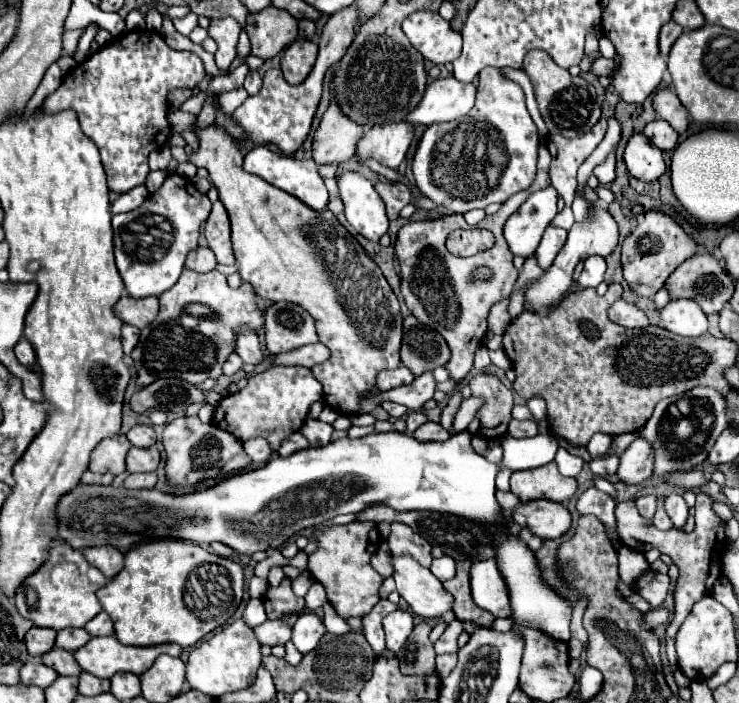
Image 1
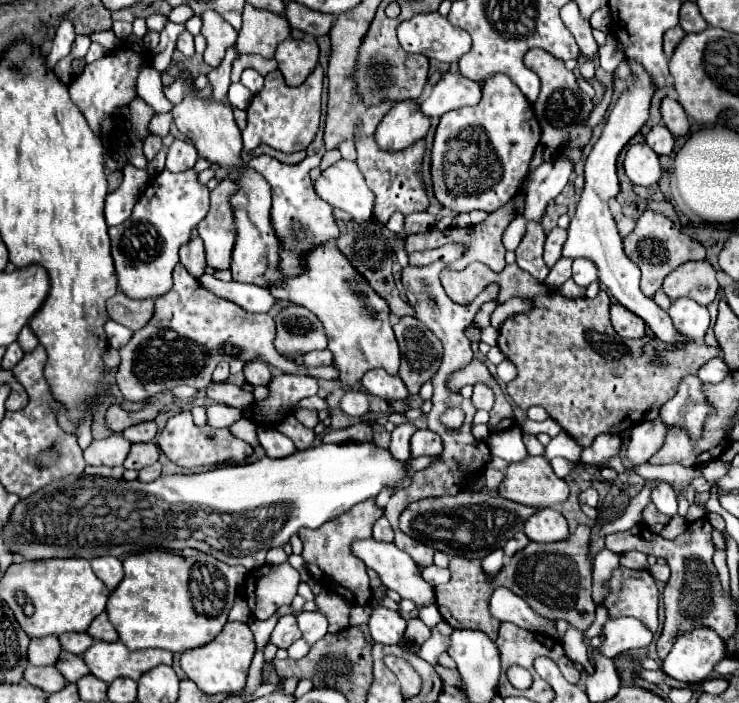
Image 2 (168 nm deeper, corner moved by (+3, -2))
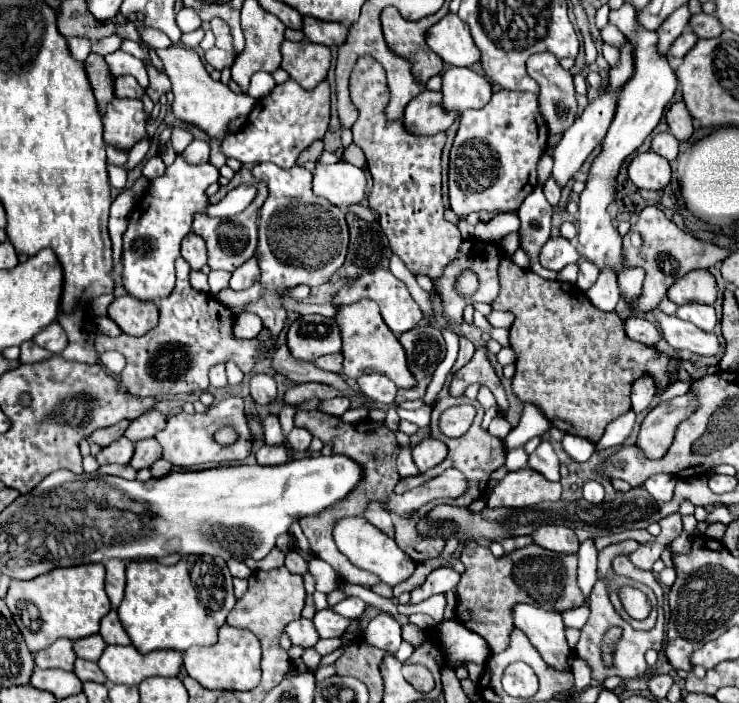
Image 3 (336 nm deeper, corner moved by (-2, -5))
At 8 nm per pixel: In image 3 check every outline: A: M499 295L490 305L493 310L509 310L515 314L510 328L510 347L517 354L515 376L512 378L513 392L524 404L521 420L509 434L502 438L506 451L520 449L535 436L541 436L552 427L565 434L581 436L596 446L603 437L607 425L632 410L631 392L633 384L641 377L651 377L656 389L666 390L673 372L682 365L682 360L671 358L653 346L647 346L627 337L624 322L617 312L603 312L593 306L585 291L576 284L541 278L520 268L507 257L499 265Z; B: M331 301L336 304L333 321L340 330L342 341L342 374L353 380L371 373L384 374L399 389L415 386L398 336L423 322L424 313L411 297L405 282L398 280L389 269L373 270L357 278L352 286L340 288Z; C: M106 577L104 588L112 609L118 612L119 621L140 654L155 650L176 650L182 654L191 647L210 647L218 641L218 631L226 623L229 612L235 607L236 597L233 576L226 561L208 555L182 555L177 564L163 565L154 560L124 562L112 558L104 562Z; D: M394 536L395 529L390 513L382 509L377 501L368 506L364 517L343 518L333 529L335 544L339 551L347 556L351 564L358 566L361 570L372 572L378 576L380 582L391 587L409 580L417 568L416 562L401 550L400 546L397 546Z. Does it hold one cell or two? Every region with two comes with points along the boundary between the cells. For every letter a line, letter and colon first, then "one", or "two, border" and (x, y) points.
A: two, border (524, 405), (527, 403), (534, 405), (552, 426)
B: two, border (335, 303), (352, 302), (362, 297), (369, 297), (378, 306), (384, 323), (397, 337)
C: two, border (126, 562), (126, 580), (123, 596), (116, 609)
D: two, border (363, 517), (383, 533), (393, 538)

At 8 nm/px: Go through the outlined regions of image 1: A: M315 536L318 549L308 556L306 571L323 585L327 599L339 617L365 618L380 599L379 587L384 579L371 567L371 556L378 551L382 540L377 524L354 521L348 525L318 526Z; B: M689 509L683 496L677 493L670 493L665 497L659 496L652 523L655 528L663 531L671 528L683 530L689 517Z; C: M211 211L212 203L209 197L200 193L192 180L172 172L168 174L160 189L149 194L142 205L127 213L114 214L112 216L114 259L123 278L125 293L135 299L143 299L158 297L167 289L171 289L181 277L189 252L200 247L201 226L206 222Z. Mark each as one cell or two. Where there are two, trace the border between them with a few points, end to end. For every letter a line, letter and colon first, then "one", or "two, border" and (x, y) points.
A: one
B: two, border (664, 497), (664, 511), (673, 527)
C: one

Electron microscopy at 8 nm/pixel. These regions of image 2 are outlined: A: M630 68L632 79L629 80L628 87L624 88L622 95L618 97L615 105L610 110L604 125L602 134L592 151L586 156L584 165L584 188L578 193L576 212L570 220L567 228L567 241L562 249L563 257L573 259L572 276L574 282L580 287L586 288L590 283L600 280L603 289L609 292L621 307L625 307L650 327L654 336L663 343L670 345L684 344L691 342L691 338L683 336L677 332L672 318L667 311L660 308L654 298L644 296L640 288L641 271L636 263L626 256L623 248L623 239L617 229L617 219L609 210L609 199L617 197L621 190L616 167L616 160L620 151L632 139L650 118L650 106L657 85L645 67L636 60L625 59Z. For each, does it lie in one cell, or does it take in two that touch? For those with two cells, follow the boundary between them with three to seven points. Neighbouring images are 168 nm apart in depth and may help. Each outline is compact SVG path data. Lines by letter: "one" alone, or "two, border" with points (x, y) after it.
A: two, border (573, 260), (578, 257), (587, 257), (596, 266), (599, 279)

